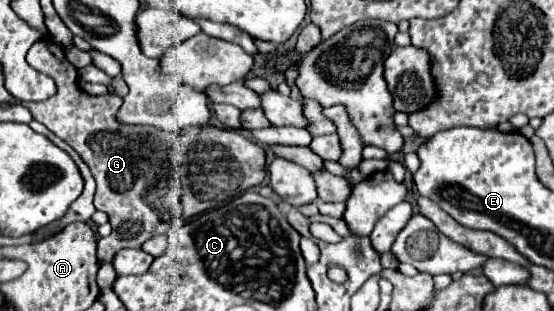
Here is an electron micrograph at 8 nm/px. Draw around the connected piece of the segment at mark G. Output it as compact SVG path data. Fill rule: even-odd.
M38 40L30 48L26 62L54 78L58 88L54 98L26 104L34 120L66 140L96 178L94 206L108 214L112 226L112 234L98 240L100 262L112 262L118 250L142 248L152 236L166 234L174 218L174 206L180 206L180 218L190 218L240 196L266 176L262 146L234 130L204 126L176 134L152 126L120 126L114 114L122 104L122 96L114 92L92 96L80 90L76 68L68 62L64 48L50 40Z

